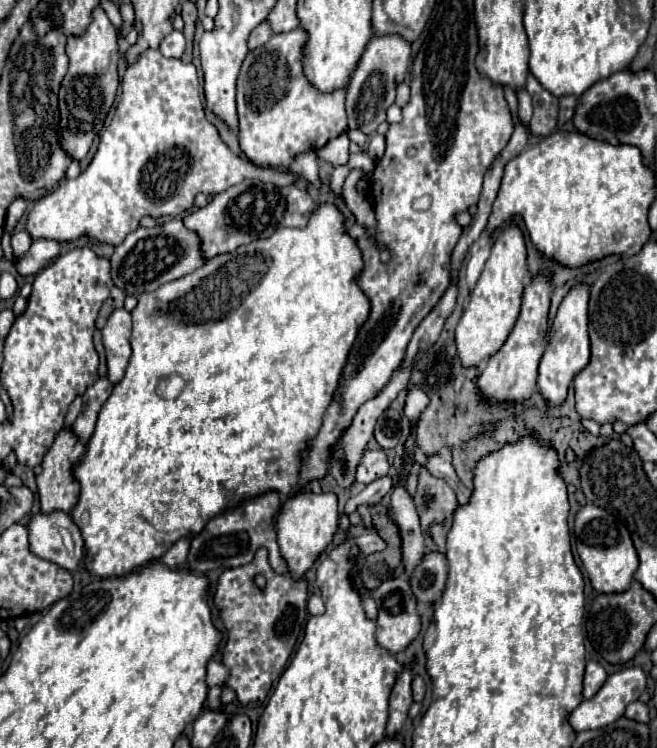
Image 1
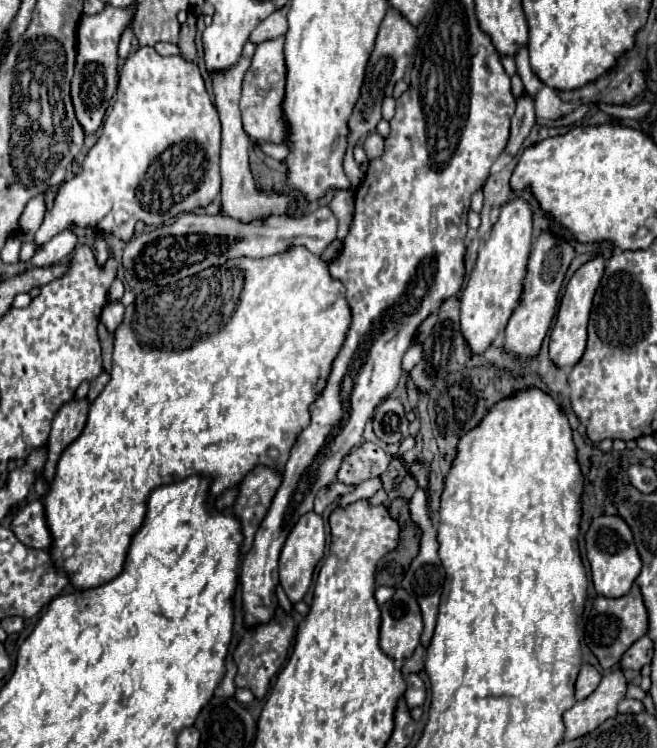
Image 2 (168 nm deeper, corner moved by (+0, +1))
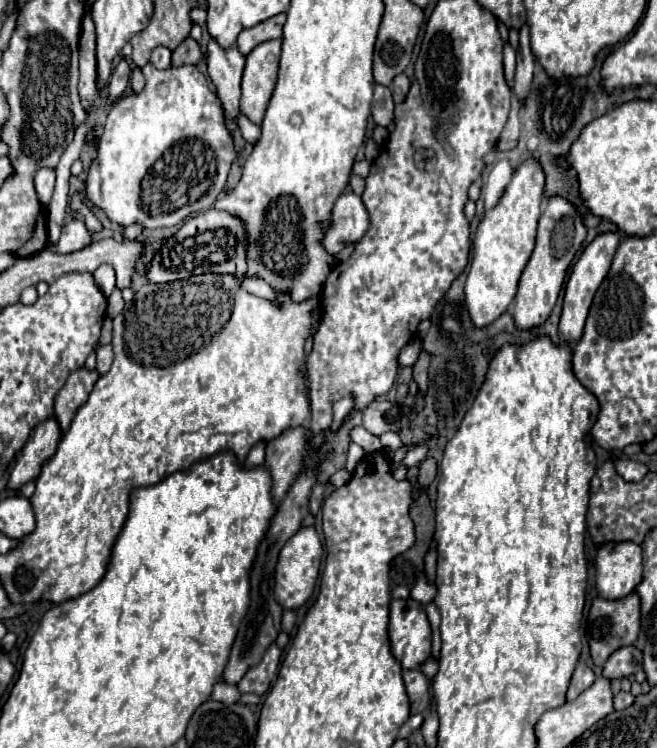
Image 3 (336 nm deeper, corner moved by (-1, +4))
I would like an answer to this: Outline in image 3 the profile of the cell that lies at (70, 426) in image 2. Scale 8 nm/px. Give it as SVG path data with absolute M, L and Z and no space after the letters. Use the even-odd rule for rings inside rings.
M77 368L69 374L65 386L55 396L55 418L61 424L61 430L65 432L77 412L77 408L89 398L89 392L99 378L97 370Z

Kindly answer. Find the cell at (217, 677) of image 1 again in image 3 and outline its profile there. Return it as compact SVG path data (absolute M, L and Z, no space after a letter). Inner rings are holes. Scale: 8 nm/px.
M219 680L219 682L215 684L213 694L211 694L211 698L213 698L213 700L223 702L223 704L235 704L235 702L239 700L239 696L241 696L241 692L239 692L235 686L225 684L223 680Z

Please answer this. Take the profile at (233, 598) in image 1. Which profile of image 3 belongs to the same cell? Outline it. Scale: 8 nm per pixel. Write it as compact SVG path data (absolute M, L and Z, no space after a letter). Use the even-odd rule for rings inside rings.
M271 644L271 648L267 648L263 660L251 668L251 672L247 672L247 676L243 676L243 680L237 684L239 692L253 692L257 696L265 694L271 686L271 680L273 676L277 674L277 664L281 662L281 650Z

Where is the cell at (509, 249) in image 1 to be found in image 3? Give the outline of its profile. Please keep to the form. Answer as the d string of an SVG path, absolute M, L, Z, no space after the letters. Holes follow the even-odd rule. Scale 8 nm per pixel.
M527 158L515 172L499 198L497 206L487 210L477 226L473 240L473 260L467 274L465 296L471 320L475 326L483 328L497 320L511 304L519 276L531 258L535 246L537 222L541 216L541 200L545 192L545 174L535 158Z

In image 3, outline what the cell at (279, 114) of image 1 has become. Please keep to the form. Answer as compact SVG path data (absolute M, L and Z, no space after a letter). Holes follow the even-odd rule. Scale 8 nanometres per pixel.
M267 40L251 50L245 60L243 80L241 80L241 112L253 122L263 122L263 112L267 110L271 92L275 88L277 70L281 56L281 40Z

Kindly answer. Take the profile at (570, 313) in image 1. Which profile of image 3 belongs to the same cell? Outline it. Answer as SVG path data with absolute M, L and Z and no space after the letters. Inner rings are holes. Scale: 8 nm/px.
M603 232L603 234L595 236L595 240L583 250L581 258L575 262L575 266L573 266L573 270L569 274L569 280L565 284L563 314L561 314L561 322L559 322L559 332L563 334L565 342L577 342L581 338L589 306L593 302L593 296L595 296L599 284L603 282L603 278L607 276L607 272L611 268L611 260L613 260L613 254L615 254L617 246L619 246L619 234Z

